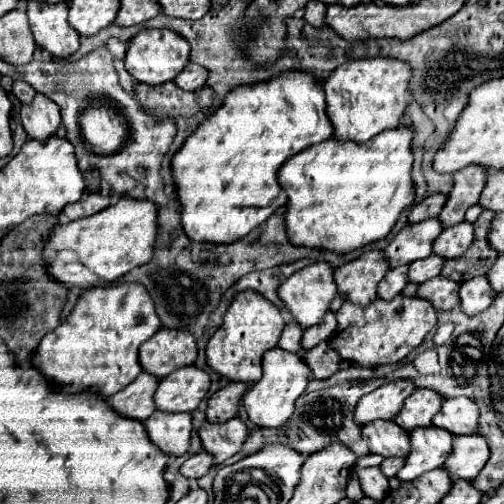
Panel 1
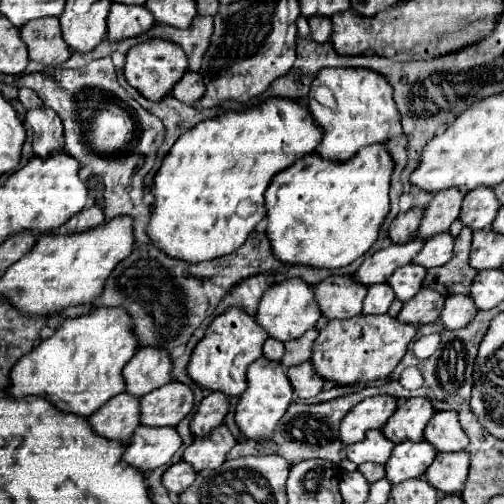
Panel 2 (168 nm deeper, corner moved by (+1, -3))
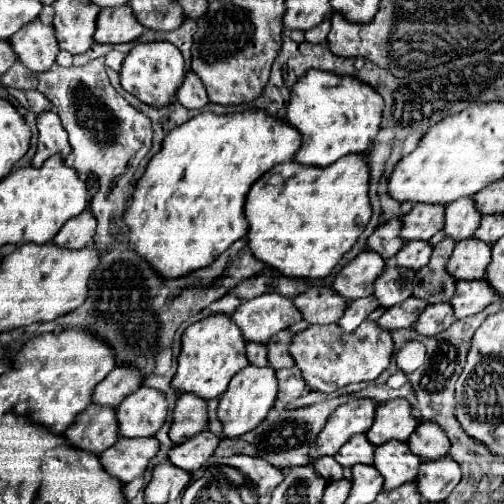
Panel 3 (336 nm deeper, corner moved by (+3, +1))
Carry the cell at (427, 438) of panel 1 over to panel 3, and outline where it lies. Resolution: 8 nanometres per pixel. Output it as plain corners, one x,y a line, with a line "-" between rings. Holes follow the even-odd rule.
390,440
388,444
378,446
374,454
374,466
384,478
384,490
414,482
420,464
422,460
418,460
418,456
412,456
408,444
398,440

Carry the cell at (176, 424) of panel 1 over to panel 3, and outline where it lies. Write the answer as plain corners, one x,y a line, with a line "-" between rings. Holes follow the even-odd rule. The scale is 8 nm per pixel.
118,438
114,446
100,454
100,464
110,476
118,478
122,484
128,484
144,474
148,462
156,456
158,448
160,444
156,438
144,440

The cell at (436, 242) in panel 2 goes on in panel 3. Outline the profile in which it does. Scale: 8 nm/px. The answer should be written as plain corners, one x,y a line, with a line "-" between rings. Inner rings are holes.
406,242
404,248
394,256
394,264
400,268
410,268
410,270
420,270
424,264
428,264
432,254
432,246
428,242

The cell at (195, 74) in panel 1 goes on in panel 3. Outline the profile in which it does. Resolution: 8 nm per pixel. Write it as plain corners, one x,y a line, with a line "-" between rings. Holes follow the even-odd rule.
188,72
186,74
186,80
178,88
176,98
186,108
204,108
210,102
208,100
208,94
206,94
206,90
204,90
204,86
200,82
200,78
194,72

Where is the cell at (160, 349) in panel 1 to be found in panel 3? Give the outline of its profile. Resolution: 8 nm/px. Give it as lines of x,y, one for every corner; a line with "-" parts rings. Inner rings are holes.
120,366
114,368
96,388
92,394
92,402
98,406
116,408
128,394
136,392
142,386
142,374
134,368

